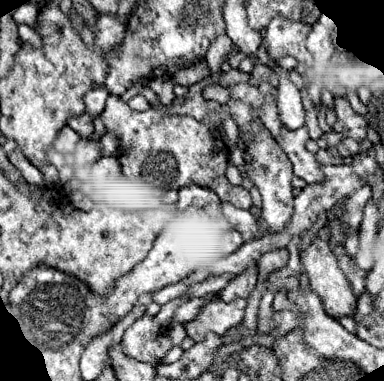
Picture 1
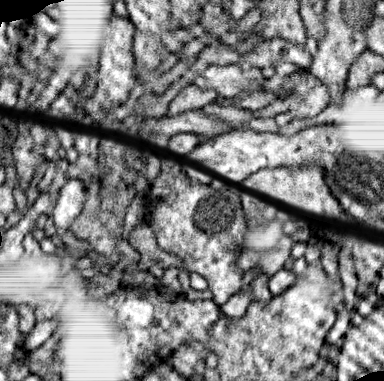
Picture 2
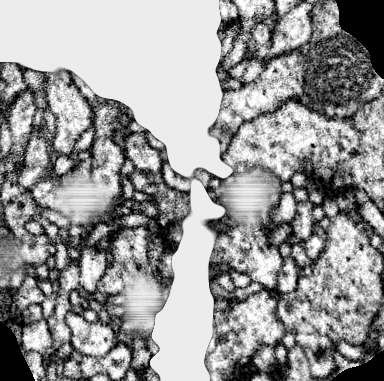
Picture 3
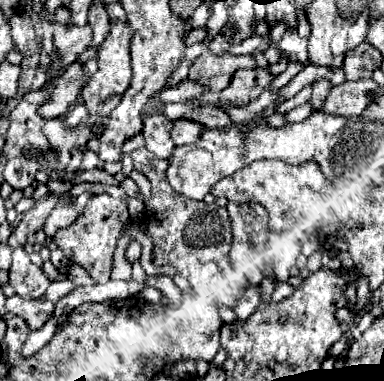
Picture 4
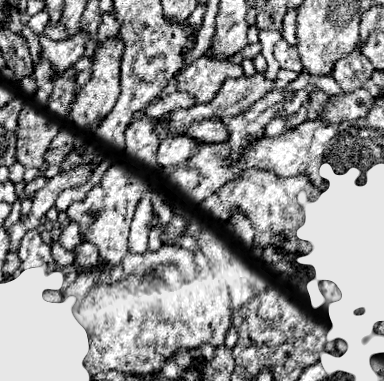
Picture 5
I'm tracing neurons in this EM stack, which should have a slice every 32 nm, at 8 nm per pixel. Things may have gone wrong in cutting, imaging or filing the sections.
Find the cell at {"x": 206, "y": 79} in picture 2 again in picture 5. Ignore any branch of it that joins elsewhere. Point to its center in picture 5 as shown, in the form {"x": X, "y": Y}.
{"x": 202, "y": 78}

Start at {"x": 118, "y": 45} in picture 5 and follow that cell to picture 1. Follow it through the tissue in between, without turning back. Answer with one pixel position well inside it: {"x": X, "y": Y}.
{"x": 317, "y": 261}

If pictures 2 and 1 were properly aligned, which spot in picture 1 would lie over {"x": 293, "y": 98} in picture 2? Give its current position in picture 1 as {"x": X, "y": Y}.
{"x": 153, "y": 333}

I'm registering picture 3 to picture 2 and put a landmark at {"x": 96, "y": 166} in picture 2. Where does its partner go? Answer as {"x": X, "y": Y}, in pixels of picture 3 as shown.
{"x": 98, "y": 229}

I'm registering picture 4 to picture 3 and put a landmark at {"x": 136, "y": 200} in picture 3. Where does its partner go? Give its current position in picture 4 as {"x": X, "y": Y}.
{"x": 131, "y": 178}

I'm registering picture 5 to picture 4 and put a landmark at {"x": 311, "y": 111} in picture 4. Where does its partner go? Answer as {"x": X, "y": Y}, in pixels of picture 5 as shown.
{"x": 303, "y": 120}

